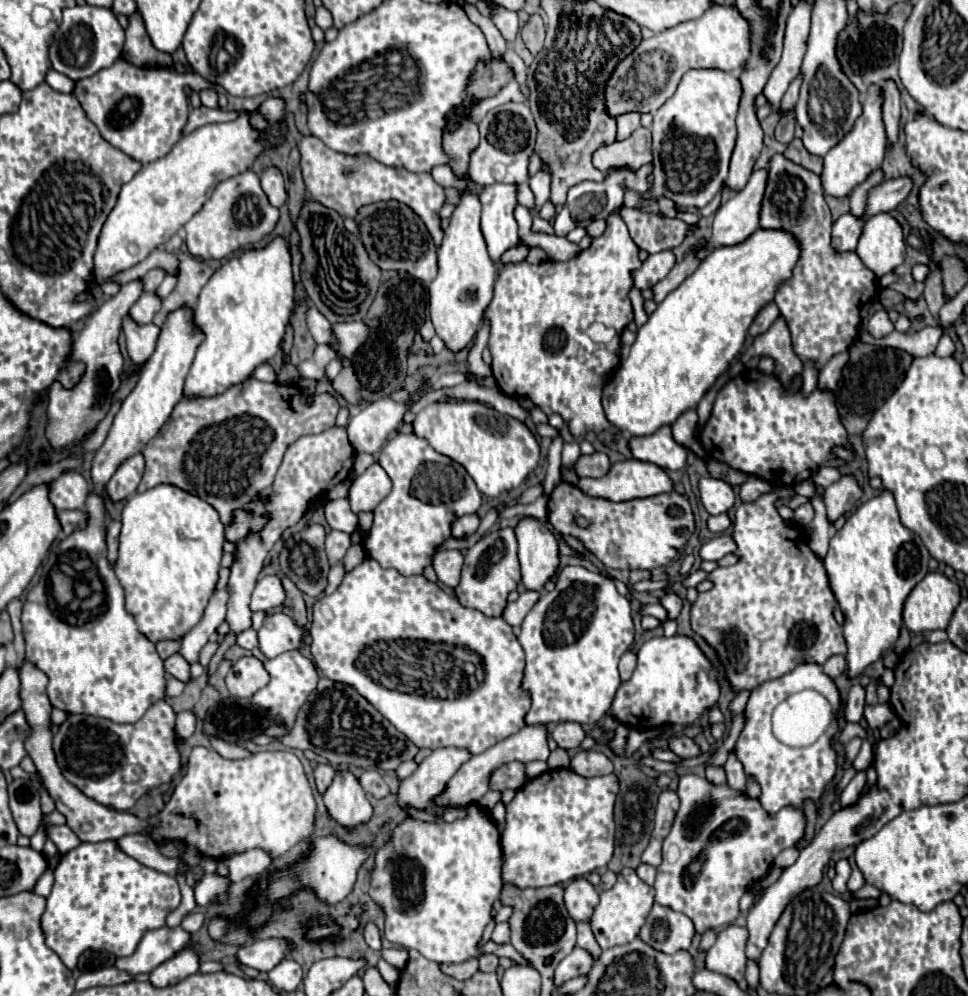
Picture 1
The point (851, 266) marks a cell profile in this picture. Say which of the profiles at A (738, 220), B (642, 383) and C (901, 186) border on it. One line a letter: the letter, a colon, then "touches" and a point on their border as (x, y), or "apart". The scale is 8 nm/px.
A: touches (762, 197)
B: touches (797, 258)
C: apart

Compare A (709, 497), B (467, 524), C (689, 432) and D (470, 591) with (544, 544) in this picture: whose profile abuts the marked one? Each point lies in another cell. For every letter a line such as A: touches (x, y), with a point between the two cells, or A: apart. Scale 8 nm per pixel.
A: apart
B: apart
C: apart
D: touches (518, 557)

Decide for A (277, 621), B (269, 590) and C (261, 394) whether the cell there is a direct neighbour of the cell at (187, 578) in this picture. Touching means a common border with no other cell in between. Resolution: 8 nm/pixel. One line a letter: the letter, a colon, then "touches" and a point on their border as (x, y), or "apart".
A: apart
B: apart
C: touches (189, 493)

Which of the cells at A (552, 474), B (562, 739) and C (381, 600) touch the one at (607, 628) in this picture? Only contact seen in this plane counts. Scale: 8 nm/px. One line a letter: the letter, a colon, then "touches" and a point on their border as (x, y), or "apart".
A: apart
B: touches (567, 721)
C: touches (522, 680)

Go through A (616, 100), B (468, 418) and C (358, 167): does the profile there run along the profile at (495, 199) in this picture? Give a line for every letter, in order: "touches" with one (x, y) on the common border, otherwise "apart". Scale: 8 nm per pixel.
A: apart
B: apart
C: apart

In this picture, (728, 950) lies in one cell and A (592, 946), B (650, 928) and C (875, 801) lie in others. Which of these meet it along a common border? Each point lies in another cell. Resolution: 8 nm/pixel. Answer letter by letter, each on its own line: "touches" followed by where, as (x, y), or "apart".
A: apart
B: apart
C: touches (746, 941)

